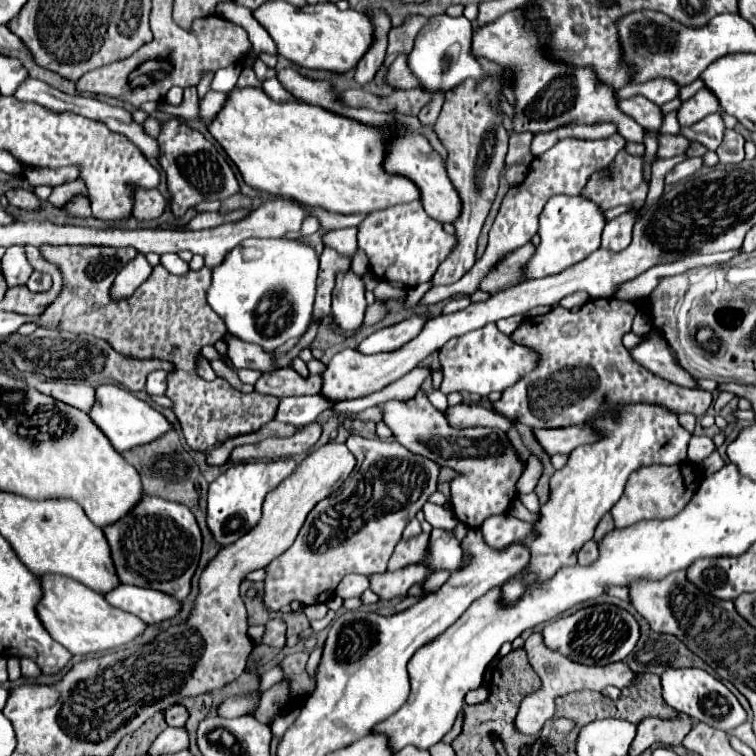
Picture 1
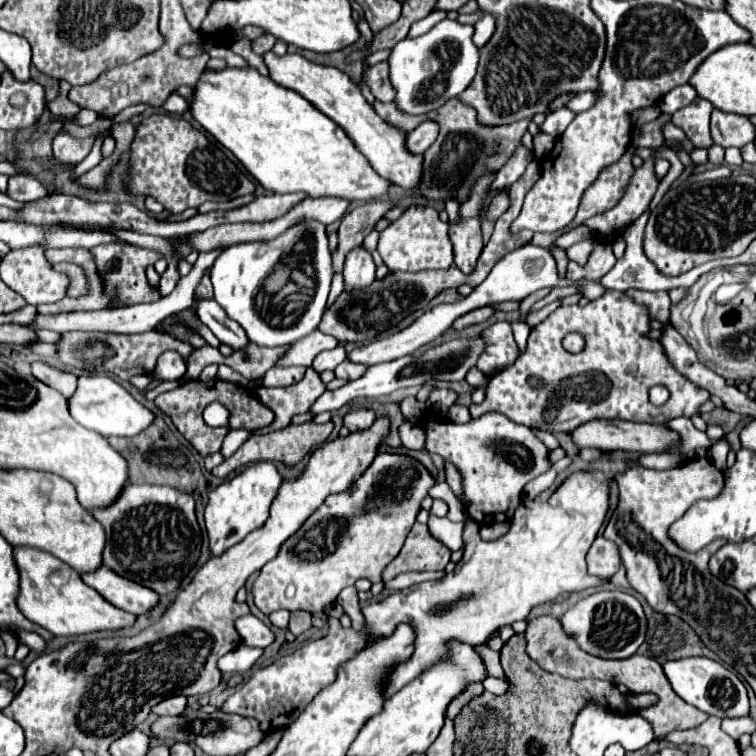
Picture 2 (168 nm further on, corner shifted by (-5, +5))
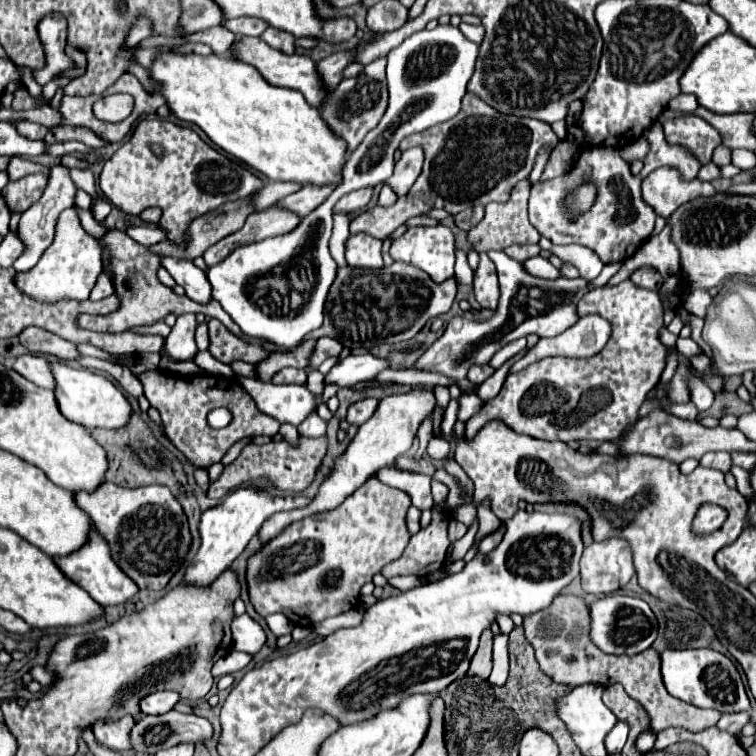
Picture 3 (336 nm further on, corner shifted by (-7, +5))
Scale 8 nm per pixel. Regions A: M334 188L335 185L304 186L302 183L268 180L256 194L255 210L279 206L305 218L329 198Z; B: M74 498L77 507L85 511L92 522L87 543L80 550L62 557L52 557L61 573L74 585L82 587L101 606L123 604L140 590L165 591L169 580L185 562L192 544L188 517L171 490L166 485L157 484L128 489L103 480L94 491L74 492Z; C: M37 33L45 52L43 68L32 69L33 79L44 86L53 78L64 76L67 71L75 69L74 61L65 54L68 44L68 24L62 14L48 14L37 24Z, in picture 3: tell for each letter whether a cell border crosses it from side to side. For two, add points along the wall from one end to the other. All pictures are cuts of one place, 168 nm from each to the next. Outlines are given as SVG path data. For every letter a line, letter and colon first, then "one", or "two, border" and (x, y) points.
A: two, border (303, 185), (298, 190), (279, 200), (276, 205)
B: two, border (92, 522), (96, 530), (105, 539), (113, 561), (137, 585), (139, 590)
C: one

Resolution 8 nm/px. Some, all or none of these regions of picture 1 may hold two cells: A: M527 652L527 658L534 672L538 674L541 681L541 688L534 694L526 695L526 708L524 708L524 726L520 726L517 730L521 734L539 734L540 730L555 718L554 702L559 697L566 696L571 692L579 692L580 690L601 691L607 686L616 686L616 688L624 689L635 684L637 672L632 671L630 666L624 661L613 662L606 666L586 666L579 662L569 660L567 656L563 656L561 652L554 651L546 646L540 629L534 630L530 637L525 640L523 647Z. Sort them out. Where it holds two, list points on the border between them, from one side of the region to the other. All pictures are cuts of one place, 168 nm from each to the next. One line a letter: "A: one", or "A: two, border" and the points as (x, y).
A: one

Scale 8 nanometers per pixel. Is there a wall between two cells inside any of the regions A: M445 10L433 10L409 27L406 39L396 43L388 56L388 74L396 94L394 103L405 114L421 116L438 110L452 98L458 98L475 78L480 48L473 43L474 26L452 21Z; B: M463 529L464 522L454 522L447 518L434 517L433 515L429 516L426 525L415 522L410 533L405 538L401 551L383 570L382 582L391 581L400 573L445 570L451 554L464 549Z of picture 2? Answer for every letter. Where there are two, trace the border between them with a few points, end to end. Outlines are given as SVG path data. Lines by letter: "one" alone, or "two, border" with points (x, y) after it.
A: two, border (446, 18), (439, 20), (427, 32), (408, 38)
B: two, border (426, 525), (429, 527), (429, 531), (452, 552)

